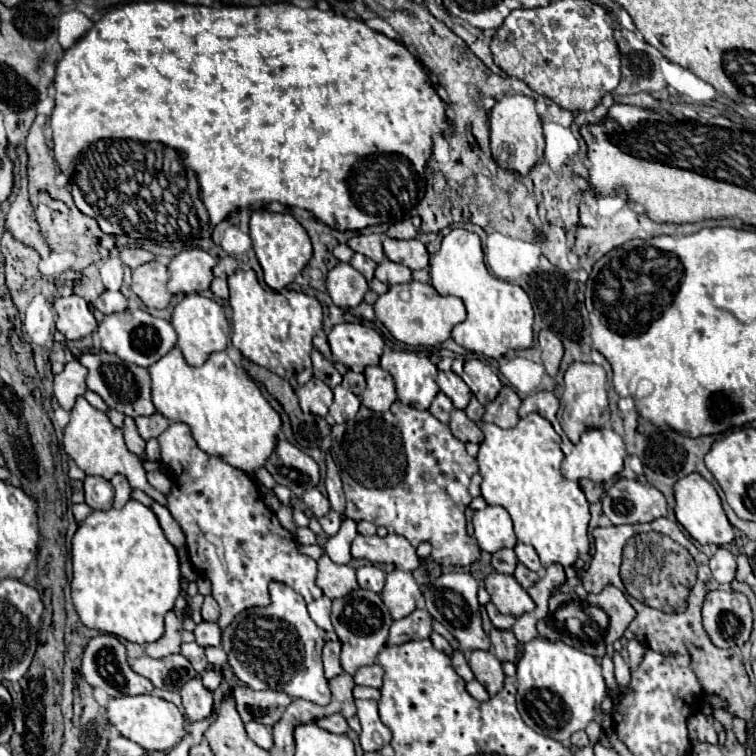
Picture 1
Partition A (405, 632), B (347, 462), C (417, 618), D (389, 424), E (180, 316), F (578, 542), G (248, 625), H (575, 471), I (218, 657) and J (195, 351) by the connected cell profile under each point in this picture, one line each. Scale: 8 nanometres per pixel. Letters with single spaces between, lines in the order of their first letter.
A C
B D
E J
F
G
H
I

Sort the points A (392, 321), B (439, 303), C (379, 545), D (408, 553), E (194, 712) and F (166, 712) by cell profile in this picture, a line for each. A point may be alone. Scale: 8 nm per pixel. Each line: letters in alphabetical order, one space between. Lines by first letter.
A B
C D
E
F

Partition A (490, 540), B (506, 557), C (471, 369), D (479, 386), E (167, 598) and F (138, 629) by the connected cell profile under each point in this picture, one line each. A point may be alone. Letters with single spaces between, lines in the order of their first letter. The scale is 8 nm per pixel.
A
B
C D
E F

